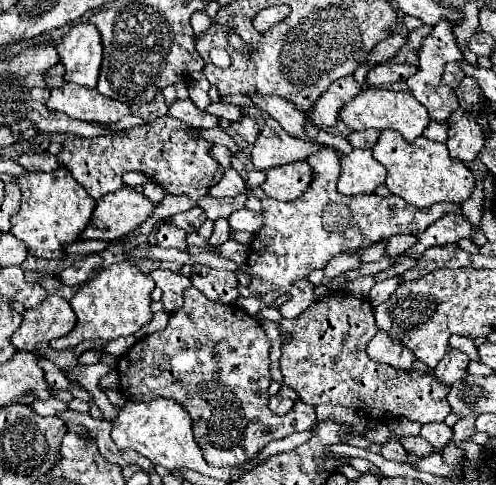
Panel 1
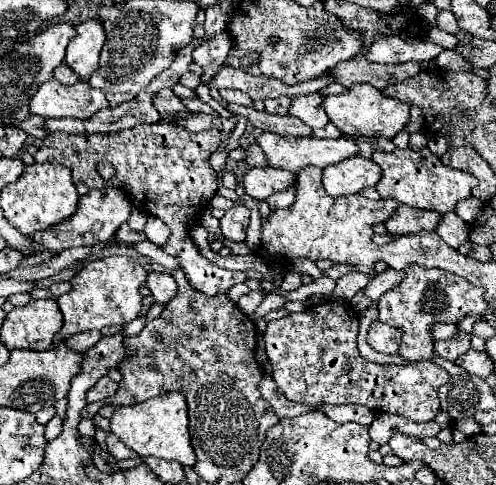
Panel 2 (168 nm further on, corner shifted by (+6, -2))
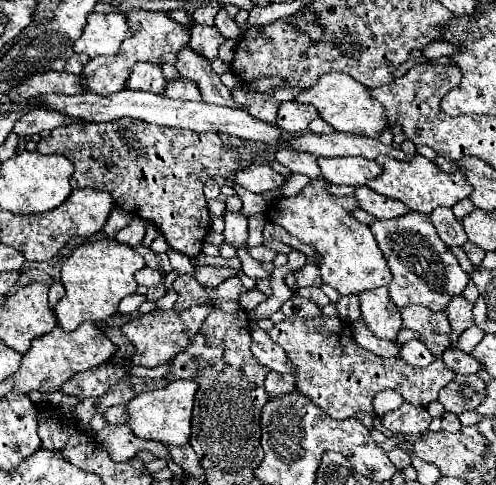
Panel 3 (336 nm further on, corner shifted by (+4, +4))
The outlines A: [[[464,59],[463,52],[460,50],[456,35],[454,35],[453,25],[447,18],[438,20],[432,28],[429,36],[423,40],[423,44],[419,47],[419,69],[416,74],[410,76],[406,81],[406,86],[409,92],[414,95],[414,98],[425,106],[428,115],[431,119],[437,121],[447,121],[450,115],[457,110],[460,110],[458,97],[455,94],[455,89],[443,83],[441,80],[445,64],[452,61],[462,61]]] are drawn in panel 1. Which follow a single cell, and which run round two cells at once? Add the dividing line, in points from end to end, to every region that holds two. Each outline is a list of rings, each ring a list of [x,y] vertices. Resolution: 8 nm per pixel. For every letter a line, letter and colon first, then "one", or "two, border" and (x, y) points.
A: one

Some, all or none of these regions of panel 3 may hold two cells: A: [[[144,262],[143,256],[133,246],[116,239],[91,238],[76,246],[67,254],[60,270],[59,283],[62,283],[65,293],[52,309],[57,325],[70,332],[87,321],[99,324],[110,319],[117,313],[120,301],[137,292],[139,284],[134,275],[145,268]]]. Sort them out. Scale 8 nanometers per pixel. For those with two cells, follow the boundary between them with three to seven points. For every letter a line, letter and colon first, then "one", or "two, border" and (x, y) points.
A: one

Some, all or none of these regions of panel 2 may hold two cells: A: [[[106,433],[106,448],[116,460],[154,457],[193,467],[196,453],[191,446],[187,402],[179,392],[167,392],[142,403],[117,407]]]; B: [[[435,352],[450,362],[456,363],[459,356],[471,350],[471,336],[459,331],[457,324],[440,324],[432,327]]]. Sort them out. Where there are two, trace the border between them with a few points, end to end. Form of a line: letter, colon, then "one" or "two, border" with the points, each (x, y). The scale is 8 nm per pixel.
A: two, border (110, 431), (124, 444), (138, 456)
B: two, border (459, 331), (454, 337), (435, 341)

